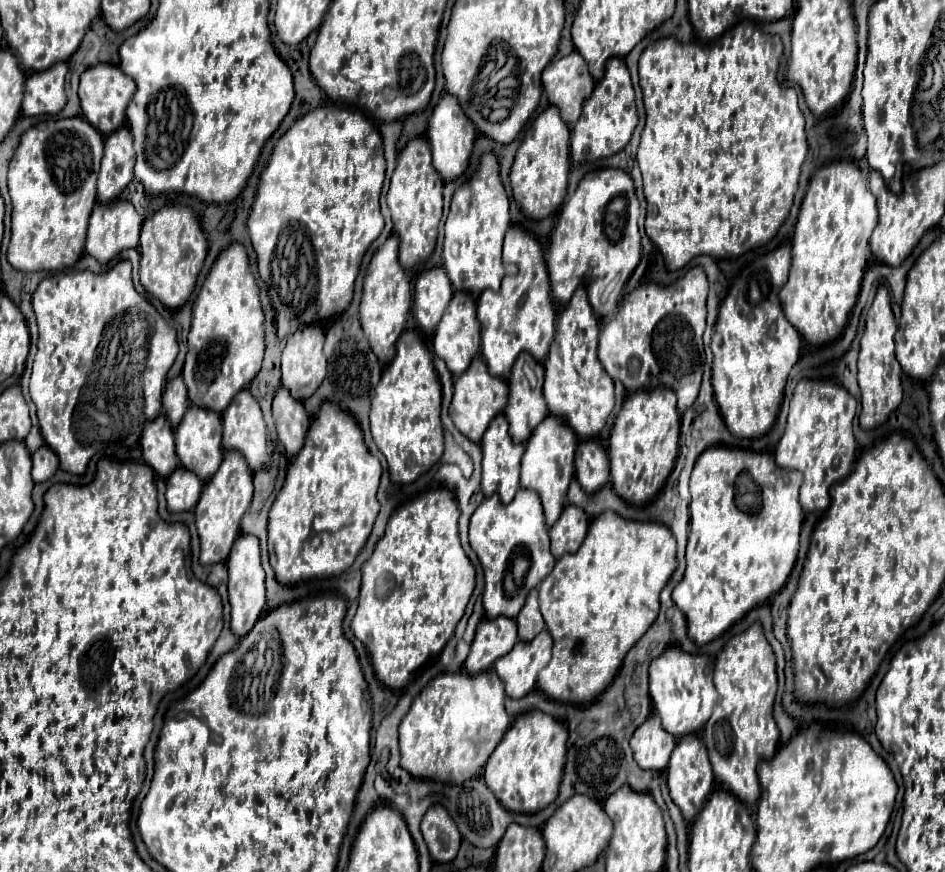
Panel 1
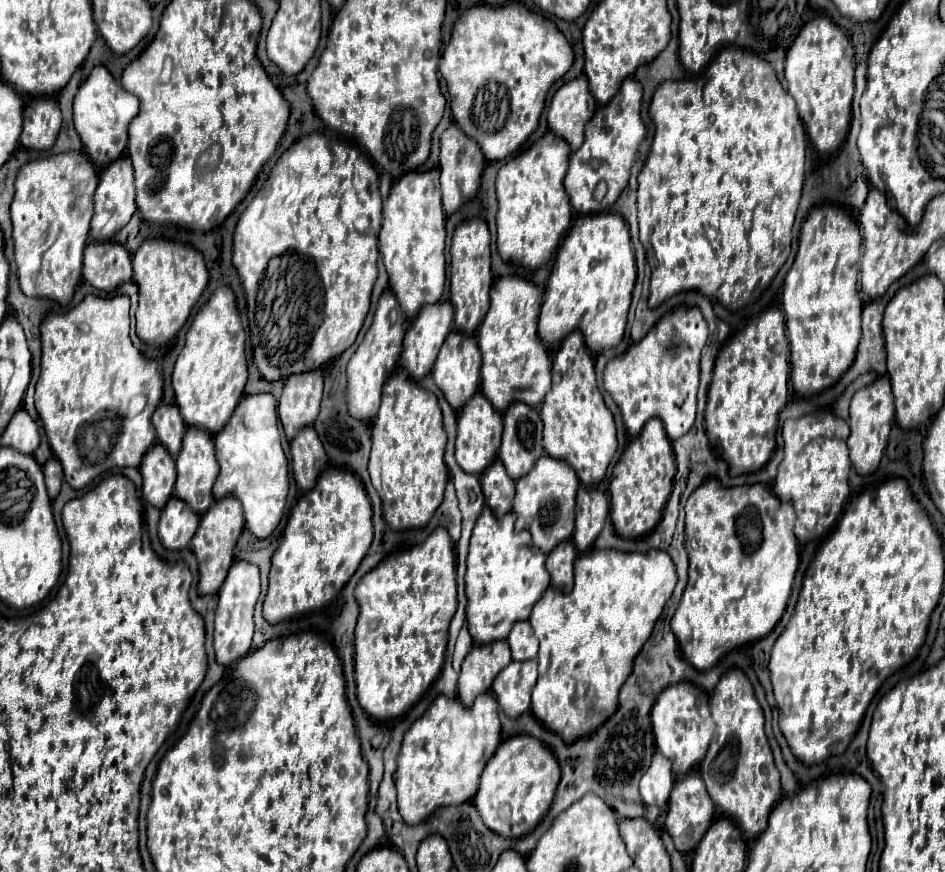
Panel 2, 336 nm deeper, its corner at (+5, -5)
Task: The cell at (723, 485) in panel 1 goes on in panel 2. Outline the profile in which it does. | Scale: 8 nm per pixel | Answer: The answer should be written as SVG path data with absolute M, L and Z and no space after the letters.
M708 479L704 481L688 499L686 503L686 551L688 551L688 557L690 557L690 579L688 579L688 585L684 589L684 595L680 599L680 605L672 617L672 631L674 635L678 637L678 647L680 647L680 653L682 657L692 663L696 669L704 671L704 669L710 669L716 665L716 661L726 655L728 651L732 649L738 649L740 645L746 645L746 643L752 643L752 641L758 641L762 637L766 637L774 627L776 623L780 621L784 609L786 609L786 603L788 603L788 597L792 593L792 581L794 581L794 573L798 569L798 539L792 531L794 527L794 507L792 503L786 503L782 505L780 499L770 491L768 485L746 485L746 487L722 487L718 479Z

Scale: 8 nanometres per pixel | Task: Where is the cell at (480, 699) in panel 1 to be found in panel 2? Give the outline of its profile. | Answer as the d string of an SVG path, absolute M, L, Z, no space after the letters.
M492 693L480 695L474 705L468 709L458 699L450 699L446 695L440 695L428 711L414 721L414 725L408 729L402 741L402 749L398 755L398 769L394 779L398 789L398 809L406 823L418 825L428 819L430 813L434 813L438 807L446 805L458 805L466 803L476 795L480 775L488 763L488 759L496 753L500 745L500 719L498 719L498 701Z

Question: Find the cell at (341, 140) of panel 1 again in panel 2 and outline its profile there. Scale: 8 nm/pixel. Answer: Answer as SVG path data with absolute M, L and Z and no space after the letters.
M312 133L282 153L264 187L240 215L232 265L246 293L254 361L264 379L274 383L294 373L320 369L356 341L378 277L376 239L382 225L378 177L362 151L324 133Z

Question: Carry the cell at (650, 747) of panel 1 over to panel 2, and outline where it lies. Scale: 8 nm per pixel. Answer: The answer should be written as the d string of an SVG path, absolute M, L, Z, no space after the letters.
M654 753L652 765L642 775L640 781L640 795L644 803L664 809L672 787L674 787L674 775L670 773L670 761L662 757L662 753Z

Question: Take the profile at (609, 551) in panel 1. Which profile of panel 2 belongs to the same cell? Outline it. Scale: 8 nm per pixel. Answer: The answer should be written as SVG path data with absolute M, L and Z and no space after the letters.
M590 549L574 563L574 583L568 591L548 587L534 605L528 623L540 641L538 683L532 693L534 717L564 741L592 735L618 711L618 691L632 673L634 659L648 641L656 619L676 587L676 569L666 551L624 553L616 549Z

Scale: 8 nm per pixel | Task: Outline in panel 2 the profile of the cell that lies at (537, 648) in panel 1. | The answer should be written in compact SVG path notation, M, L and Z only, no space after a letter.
M512 661L506 669L500 671L496 677L492 691L502 707L502 711L516 719L530 707L530 695L534 689L534 683L538 679L538 663L532 661Z

